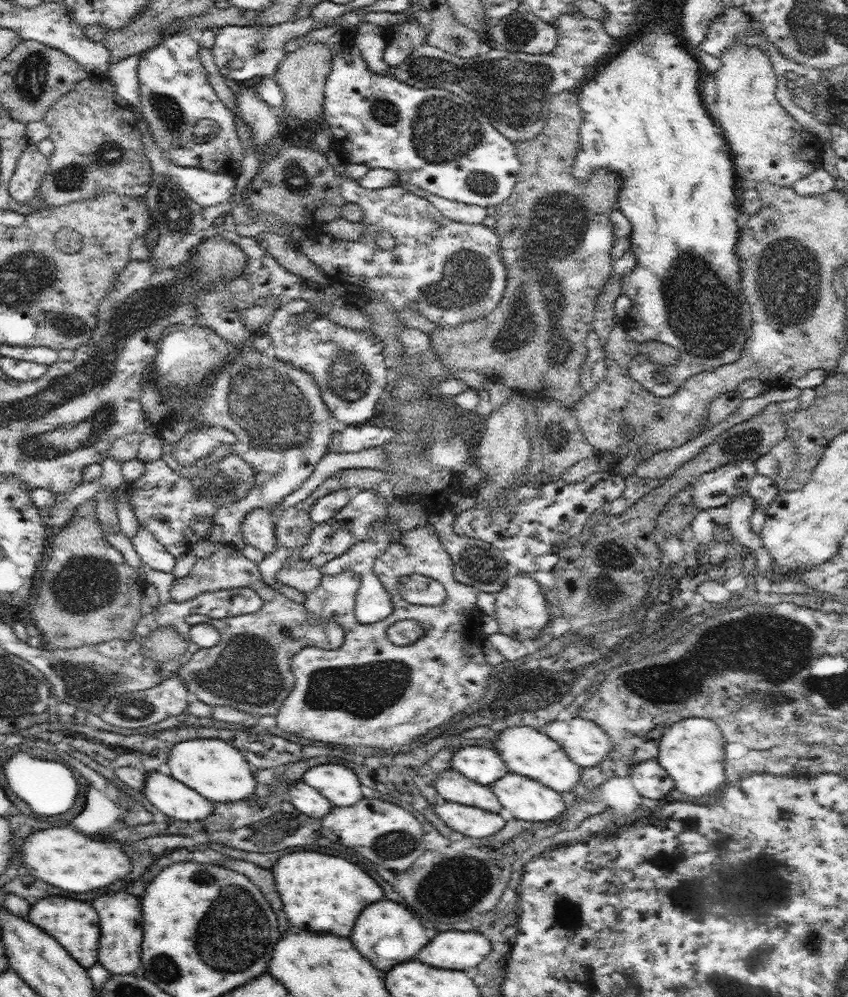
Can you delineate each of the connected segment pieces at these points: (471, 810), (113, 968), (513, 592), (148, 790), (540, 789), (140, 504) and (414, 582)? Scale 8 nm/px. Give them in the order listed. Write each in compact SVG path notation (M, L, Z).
M446 801L441 806L436 805L435 814L438 814L450 828L472 838L486 838L504 828L504 818L500 814L457 802Z
M114 892L94 900L94 908L100 916L102 934L99 942L99 963L109 970L110 974L132 974L141 963L141 950L143 941L142 910L140 898L128 892Z
M521 571L514 577L509 577L504 588L497 592L495 598L495 614L497 617L498 632L506 634L514 640L524 642L527 638L537 638L542 635L542 629L549 624L550 615L546 607L546 597L542 594L540 585L531 574Z
M157 768L146 772L142 794L166 816L192 822L192 820L204 820L213 813L213 806L207 798L197 794L196 790L185 786L172 775L164 775Z
M509 772L491 785L498 802L520 820L552 820L564 812L559 792L533 778Z
M236 453L212 463L195 477L180 476L163 458L145 463L144 473L129 481L130 508L135 512L139 525L147 528L173 557L187 554L190 546L207 538L218 508L244 498L255 482L251 466Z
M418 573L400 577L397 591L404 600L418 605L440 606L447 599L439 580Z

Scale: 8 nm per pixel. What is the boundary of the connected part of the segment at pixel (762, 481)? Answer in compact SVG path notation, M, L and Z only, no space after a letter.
M762 469L748 483L747 492L755 500L755 511L750 517L751 529L760 533L766 520L766 510L779 492L778 483Z

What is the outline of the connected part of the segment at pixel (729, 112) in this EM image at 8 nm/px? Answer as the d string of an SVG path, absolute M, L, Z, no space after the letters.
M737 42L729 46L720 59L724 65L715 72L717 105L714 111L730 146L736 175L744 180L767 180L794 188L795 182L822 167L826 158L824 147L778 103L774 90L779 79L761 44L748 46Z

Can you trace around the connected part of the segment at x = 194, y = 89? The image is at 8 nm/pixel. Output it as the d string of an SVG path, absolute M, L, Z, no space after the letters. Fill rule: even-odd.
M179 31L168 39L161 38L160 43L150 50L141 52L137 70L141 116L147 122L147 129L159 150L176 166L198 167L235 177L243 159L243 144L236 130L235 112L218 98L208 82L199 48L200 43ZM201 118L210 118L219 124L219 135L209 144L194 141L192 131Z

